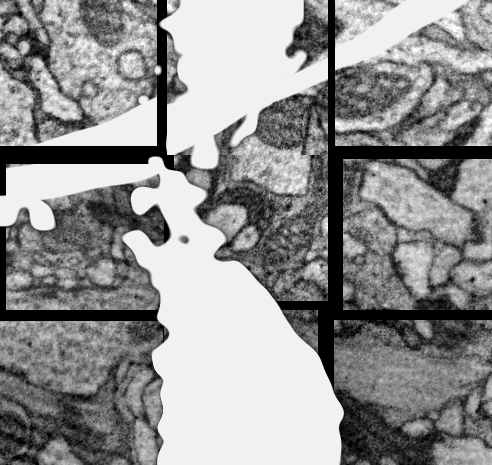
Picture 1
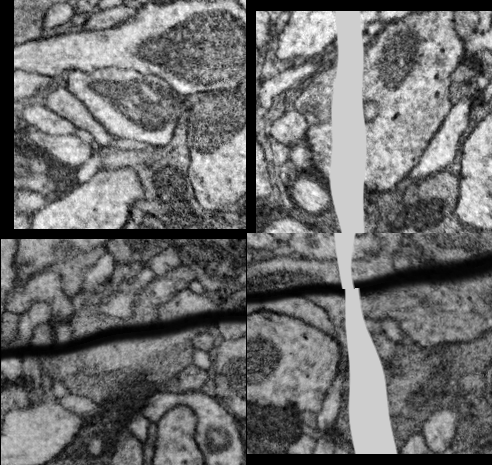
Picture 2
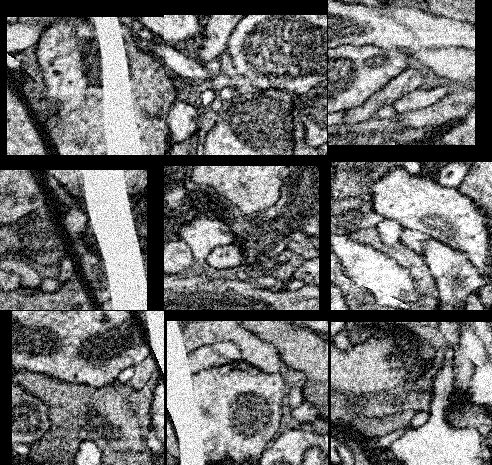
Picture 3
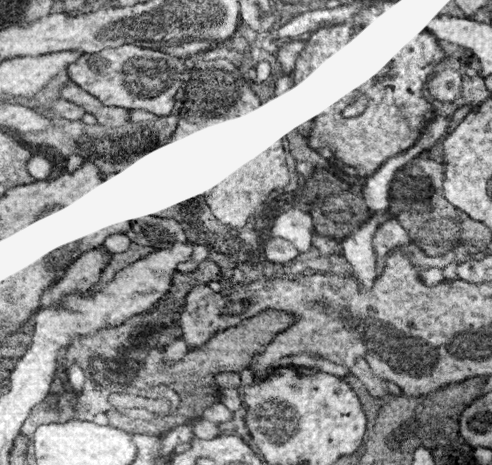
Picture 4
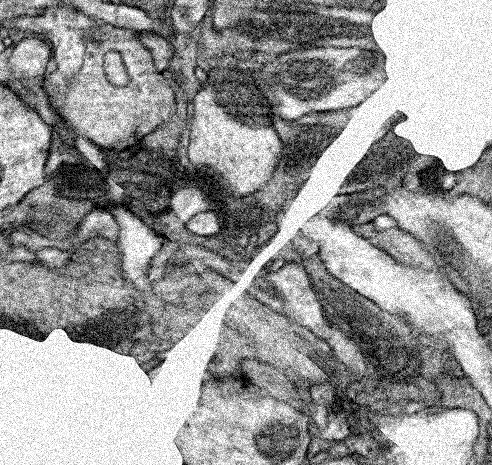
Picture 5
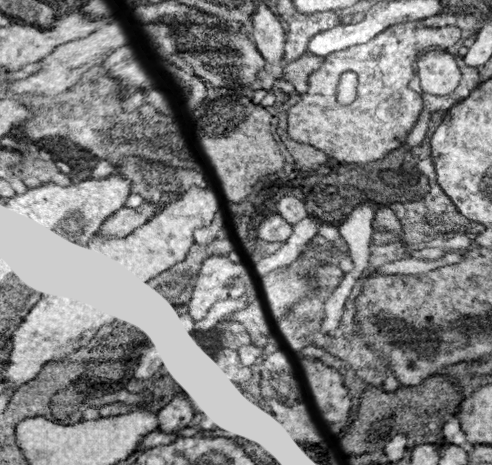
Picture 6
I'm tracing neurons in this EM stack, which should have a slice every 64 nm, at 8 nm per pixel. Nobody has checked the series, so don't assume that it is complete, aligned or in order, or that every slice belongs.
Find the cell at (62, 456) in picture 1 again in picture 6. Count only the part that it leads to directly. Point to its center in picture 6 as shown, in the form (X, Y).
(425, 456)

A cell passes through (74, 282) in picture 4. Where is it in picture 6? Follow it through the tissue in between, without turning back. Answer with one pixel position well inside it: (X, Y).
(125, 219)

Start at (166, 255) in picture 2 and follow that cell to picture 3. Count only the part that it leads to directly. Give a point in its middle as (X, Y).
(299, 244)

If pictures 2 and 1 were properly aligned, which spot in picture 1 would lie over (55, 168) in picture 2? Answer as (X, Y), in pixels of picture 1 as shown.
(455, 171)

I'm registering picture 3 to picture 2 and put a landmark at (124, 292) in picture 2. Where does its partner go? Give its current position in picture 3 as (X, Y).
(370, 264)

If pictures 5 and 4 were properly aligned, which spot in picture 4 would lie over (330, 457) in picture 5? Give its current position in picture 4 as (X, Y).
(225, 440)

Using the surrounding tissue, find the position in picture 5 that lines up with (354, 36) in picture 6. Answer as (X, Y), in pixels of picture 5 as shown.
(107, 15)

